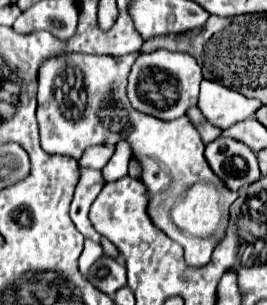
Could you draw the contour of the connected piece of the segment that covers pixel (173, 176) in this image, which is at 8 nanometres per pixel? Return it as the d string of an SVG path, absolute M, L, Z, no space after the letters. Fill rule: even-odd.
M68 53L46 59L38 71L38 125L42 135L42 149L50 155L68 155L78 161L82 151L92 145L118 143L120 139L128 139L136 157L130 159L128 175L140 179L138 169L142 163L142 181L150 191L148 213L156 221L156 227L184 247L184 259L188 265L206 265L218 241L225 235L230 218L229 207L236 199L236 193L232 193L212 173L204 157L204 143L200 141L200 133L186 115L176 121L162 121L156 117L140 115L130 105L126 97L126 85L136 57L138 53L126 57ZM196 179L208 179L218 185L218 227L208 239L188 239L188 235L184 235L172 221L172 209L182 201L188 183L196 183Z

